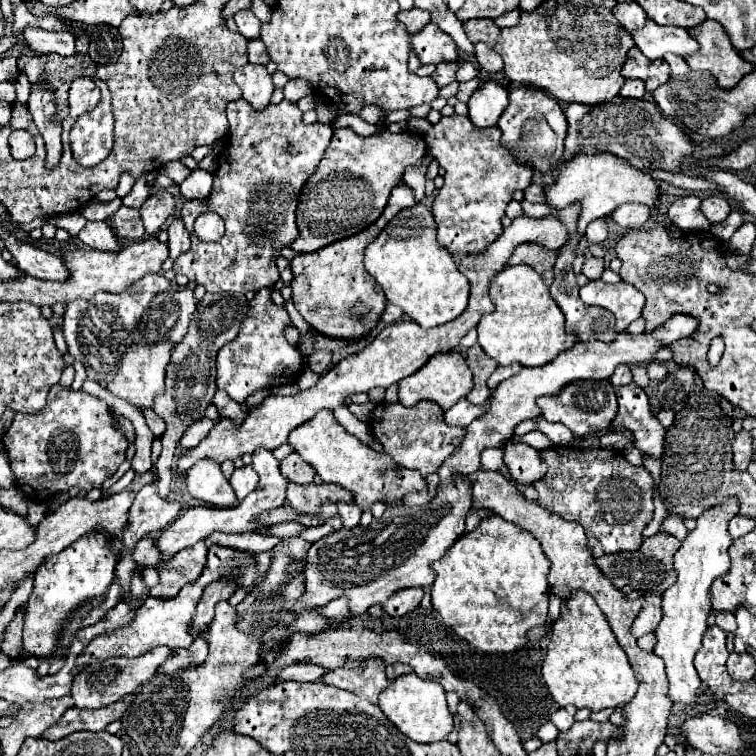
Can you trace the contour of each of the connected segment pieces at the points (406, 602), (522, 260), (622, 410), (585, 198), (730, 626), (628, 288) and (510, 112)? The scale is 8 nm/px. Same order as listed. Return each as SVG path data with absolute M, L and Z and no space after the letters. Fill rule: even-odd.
M403 588L403 590L397 590L397 592L383 604L383 610L385 610L389 616L403 616L403 614L415 610L415 608L421 604L421 598L423 598L423 590L421 590L421 588L417 588L417 590Z
M521 244L515 248L515 252L507 260L507 264L529 264L543 278L543 282L547 286L551 286L555 260L557 260L557 252L553 252L541 244Z
M637 384L623 386L616 391L617 416L611 422L611 430L627 428L635 436L635 448L645 456L661 460L665 450L665 428L653 416L649 398Z
M601 152L601 154L579 154L565 164L561 164L559 178L553 186L545 188L547 204L553 208L563 208L567 204L581 200L581 216L579 216L579 234L585 234L585 228L591 220L601 218L617 210L621 204L635 202L645 204L649 208L657 208L661 204L661 188L653 180L653 176L641 172L633 164L629 164L625 158L615 158L613 154Z
M721 610L721 612L717 612L717 622L715 622L715 624L717 624L719 628L723 628L725 632L733 632L733 630L737 628L733 612L727 612L727 610Z
M603 280L589 282L581 288L581 298L587 304L603 306L605 310L615 314L615 330L625 332L627 326L641 316L645 298L643 294L627 282L605 284Z
M519 86L519 88L511 90L509 106L505 108L505 112L501 114L499 124L497 124L503 132L503 144L509 146L511 142L515 142L519 138L521 124L533 116L547 118L549 126L555 130L555 134L559 138L553 160L549 162L549 164L555 164L563 152L563 142L567 136L567 118L563 114L561 104L555 98L551 98L549 94L545 94L543 90L529 88L529 86Z

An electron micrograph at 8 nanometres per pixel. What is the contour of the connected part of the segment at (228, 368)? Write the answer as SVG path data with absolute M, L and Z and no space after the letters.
M259 290L249 306L251 310L247 316L247 326L243 324L237 338L225 344L217 354L217 390L225 390L229 398L239 404L243 404L245 398L259 388L295 382L303 364L301 352L283 336L283 328L291 320L285 308L279 308L271 302L271 290Z

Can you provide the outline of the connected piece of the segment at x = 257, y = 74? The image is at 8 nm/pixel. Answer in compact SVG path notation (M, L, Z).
M245 64L235 70L235 84L243 92L243 100L247 100L255 110L263 110L269 104L269 98L273 94L273 82L271 74L265 70L265 66Z

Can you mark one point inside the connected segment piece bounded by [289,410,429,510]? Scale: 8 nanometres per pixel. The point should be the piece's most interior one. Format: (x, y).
(338, 457)

